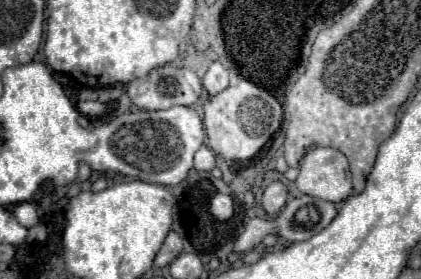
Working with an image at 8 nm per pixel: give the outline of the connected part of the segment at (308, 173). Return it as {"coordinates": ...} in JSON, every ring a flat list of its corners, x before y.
{"coordinates":[[316,146,308,150,300,160,296,186,302,194,342,202,352,194,348,158,336,148]]}

